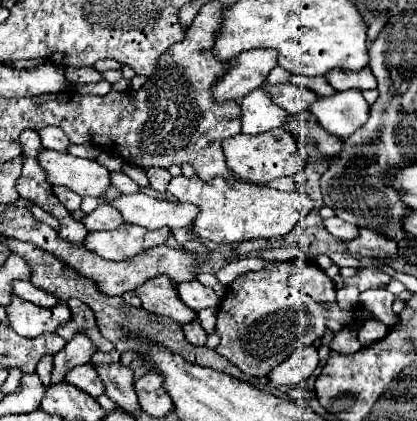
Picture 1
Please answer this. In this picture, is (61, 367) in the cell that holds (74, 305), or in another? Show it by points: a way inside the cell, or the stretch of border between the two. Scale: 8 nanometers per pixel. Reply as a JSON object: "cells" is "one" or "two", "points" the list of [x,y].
{"cells":"two","points":[[67,341],[72,340],[73,336],[77,334],[82,334],[91,339],[91,342],[97,347],[97,351]]}

